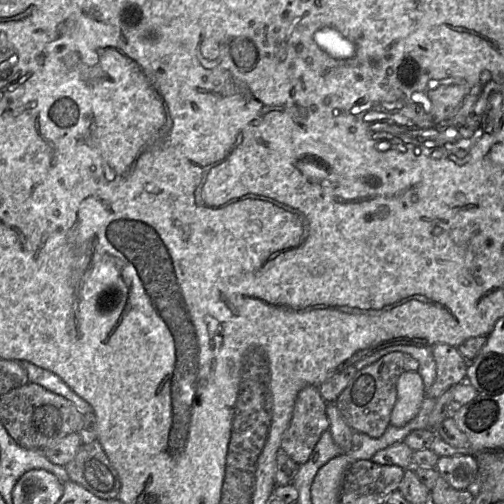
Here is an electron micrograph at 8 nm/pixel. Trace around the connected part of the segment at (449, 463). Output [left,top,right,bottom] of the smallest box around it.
[435,454,478,490]

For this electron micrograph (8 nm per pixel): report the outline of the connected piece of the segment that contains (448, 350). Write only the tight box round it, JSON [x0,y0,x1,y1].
[426,344,470,399]

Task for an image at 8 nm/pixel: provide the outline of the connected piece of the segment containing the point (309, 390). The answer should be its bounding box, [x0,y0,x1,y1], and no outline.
[281,385,329,465]

